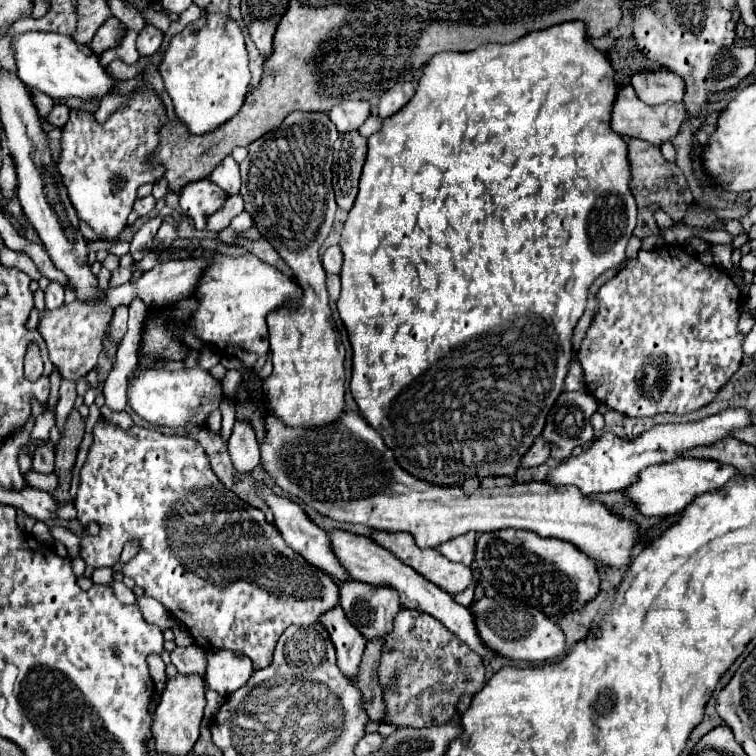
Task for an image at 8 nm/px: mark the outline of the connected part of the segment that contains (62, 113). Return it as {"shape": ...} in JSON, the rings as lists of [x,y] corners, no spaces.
{"shape":[[[55,104],[53,110],[47,114],[45,120],[47,120],[49,124],[53,124],[55,128],[63,128],[65,122],[67,122],[67,118],[69,118],[69,106],[65,106],[65,104]]]}

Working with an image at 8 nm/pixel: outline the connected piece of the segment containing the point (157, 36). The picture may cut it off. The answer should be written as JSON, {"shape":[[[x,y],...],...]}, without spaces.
{"shape":[[[145,24],[139,38],[137,38],[137,50],[141,56],[155,54],[163,44],[163,32],[155,28],[153,24]]]}

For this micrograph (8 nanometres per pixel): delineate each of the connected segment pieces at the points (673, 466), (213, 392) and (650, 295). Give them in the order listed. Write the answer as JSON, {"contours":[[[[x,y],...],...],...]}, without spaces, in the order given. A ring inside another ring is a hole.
{"contours":[[[[675,458],[667,464],[653,464],[641,470],[635,484],[623,490],[625,498],[641,512],[643,516],[671,516],[681,512],[695,494],[711,492],[727,484],[737,470],[727,464],[717,464],[715,460],[689,460],[689,458]]],[[[183,368],[183,370],[141,370],[129,376],[127,382],[127,404],[153,426],[167,428],[185,428],[185,426],[203,426],[211,410],[219,408],[223,400],[221,382],[215,380],[209,372],[201,368]]],[[[657,248],[653,252],[639,250],[635,258],[627,258],[619,272],[607,280],[599,292],[599,312],[577,352],[583,368],[587,390],[611,410],[631,418],[657,414],[689,414],[709,404],[727,380],[739,370],[743,360],[743,340],[737,322],[741,316],[741,292],[727,272],[717,266],[703,264],[695,254],[681,248]],[[649,364],[659,364],[653,374],[663,376],[661,400],[653,400],[655,384],[643,382]]]]}

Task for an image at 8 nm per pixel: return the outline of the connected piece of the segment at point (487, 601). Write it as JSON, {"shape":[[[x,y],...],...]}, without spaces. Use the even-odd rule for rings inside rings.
{"shape":[[[483,596],[481,600],[473,600],[469,610],[475,618],[481,642],[499,656],[537,664],[543,660],[557,660],[565,654],[565,636],[561,628],[551,618],[519,600],[513,600],[509,596]]]}

